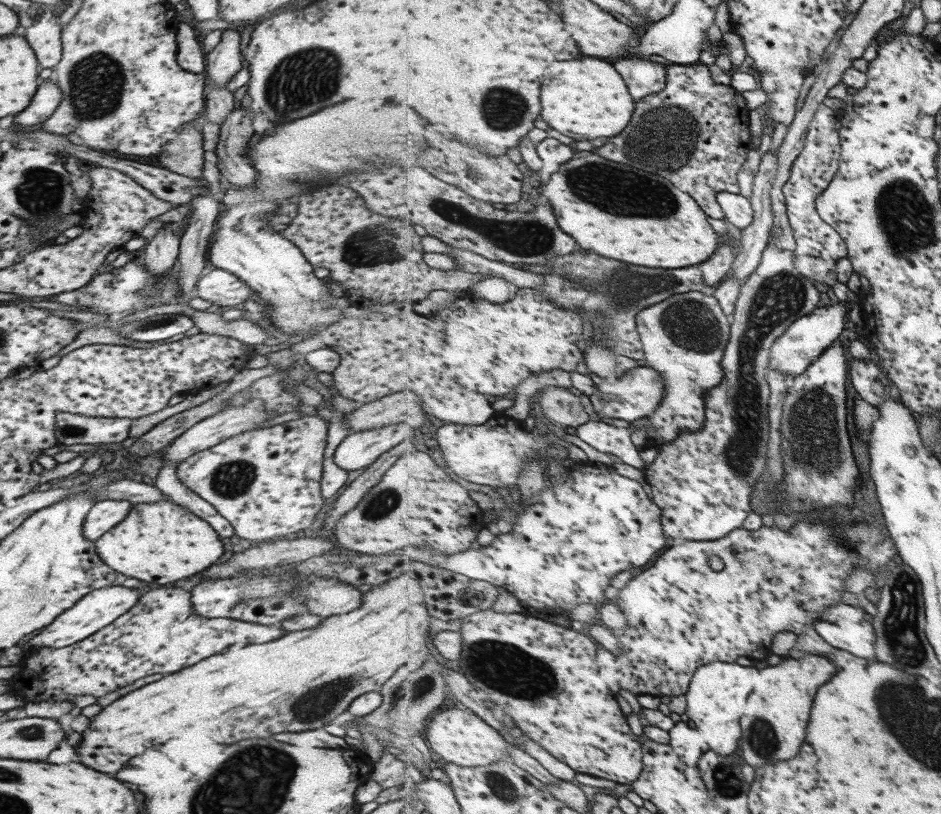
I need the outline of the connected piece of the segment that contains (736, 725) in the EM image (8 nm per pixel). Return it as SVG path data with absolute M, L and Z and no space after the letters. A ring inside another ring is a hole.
M713 662L698 667L691 681L689 692L685 694L688 700L686 716L695 722L699 732L705 732L709 738L709 748L721 756L731 756L740 751L740 740L743 736L741 717L746 705L747 694L752 694L761 678L759 668L741 666L737 663ZM745 694L745 698L743 698Z

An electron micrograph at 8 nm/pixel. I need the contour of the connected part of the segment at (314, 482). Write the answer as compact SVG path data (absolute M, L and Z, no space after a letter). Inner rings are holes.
M314 414L266 428L257 428L227 438L211 448L195 452L176 466L178 481L211 506L232 526L235 536L258 542L271 542L287 534L309 528L324 501L320 495L322 460L327 444L327 421Z

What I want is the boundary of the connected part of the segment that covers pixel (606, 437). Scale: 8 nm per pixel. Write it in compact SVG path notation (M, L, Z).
M648 417L640 418L635 427L619 428L599 420L591 420L577 428L577 435L587 444L599 450L621 458L622 463L644 470L647 466L635 446L632 434L636 428L650 428L652 422Z

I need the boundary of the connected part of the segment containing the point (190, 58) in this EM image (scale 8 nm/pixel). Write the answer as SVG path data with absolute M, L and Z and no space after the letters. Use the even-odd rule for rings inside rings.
M178 23L176 28L176 63L187 72L204 72L204 54L199 49L191 24Z

